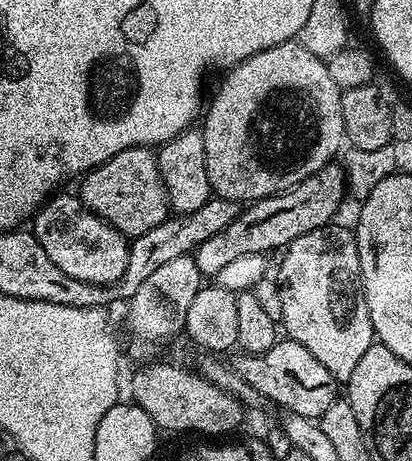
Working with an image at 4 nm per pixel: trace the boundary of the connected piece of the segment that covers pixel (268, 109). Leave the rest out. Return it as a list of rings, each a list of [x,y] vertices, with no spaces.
[[[293,39],[286,43],[278,43],[278,47],[270,47],[266,51],[260,51],[246,61],[233,65],[223,74],[224,82],[220,85],[220,90],[212,97],[212,102],[207,102],[206,112],[203,114],[204,125],[202,132],[204,134],[204,146],[206,147],[206,175],[210,179],[210,187],[213,194],[217,197],[225,197],[237,203],[251,203],[260,201],[264,197],[269,197],[275,193],[284,193],[292,189],[302,179],[314,175],[322,167],[328,165],[336,153],[336,145],[344,145],[346,138],[344,136],[344,124],[342,123],[342,99],[340,98],[342,90],[330,79],[330,71],[327,64],[321,58],[310,55],[306,47],[301,45],[299,40]]]

